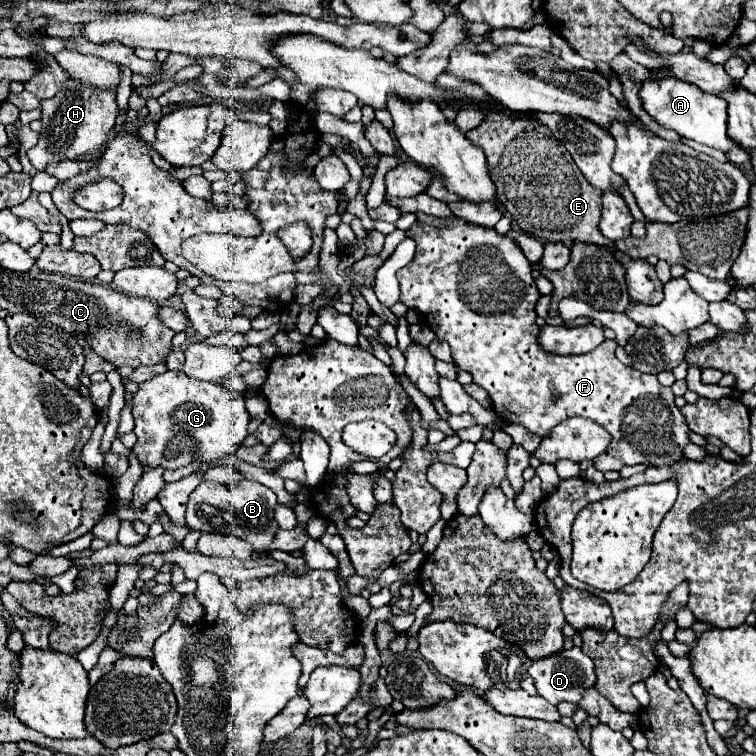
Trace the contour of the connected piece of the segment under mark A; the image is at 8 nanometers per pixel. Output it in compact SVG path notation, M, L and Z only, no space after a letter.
M674 76L668 78L656 78L656 80L644 80L640 86L640 100L644 110L664 128L676 130L680 136L718 148L722 152L728 152L734 142L726 134L726 102L720 96L700 92L694 84L686 84L684 80L676 80Z

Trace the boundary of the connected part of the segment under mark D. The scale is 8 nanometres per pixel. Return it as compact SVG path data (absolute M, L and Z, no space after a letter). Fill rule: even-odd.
M572 648L572 650L562 650L556 656L548 656L544 660L536 660L530 668L528 668L530 678L536 684L536 690L542 698L546 698L550 704L558 704L558 702L572 702L578 704L584 690L592 688L596 684L596 674L594 674L594 664L592 660L580 650L580 648Z

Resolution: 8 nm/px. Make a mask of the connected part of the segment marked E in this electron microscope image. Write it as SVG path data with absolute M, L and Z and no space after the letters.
M490 108L484 122L466 132L466 136L484 150L488 174L496 186L496 198L504 212L518 224L520 232L530 234L540 242L572 244L582 240L612 248L614 256L622 260L626 268L630 298L648 306L660 304L664 298L664 284L658 280L654 266L650 266L646 260L628 258L614 246L612 240L600 234L600 188L592 188L592 184L588 184L564 144L550 132L550 128L540 126L536 118L512 116L506 110Z

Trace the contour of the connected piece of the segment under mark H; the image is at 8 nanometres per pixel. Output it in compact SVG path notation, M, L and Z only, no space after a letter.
M68 78L64 88L50 100L42 100L42 132L40 140L34 148L28 150L28 158L32 166L42 172L48 164L60 160L78 160L82 154L100 150L102 144L108 142L110 130L114 128L116 116L120 114L116 104L116 92L108 92L106 88L92 88L92 84L80 84L78 80Z

